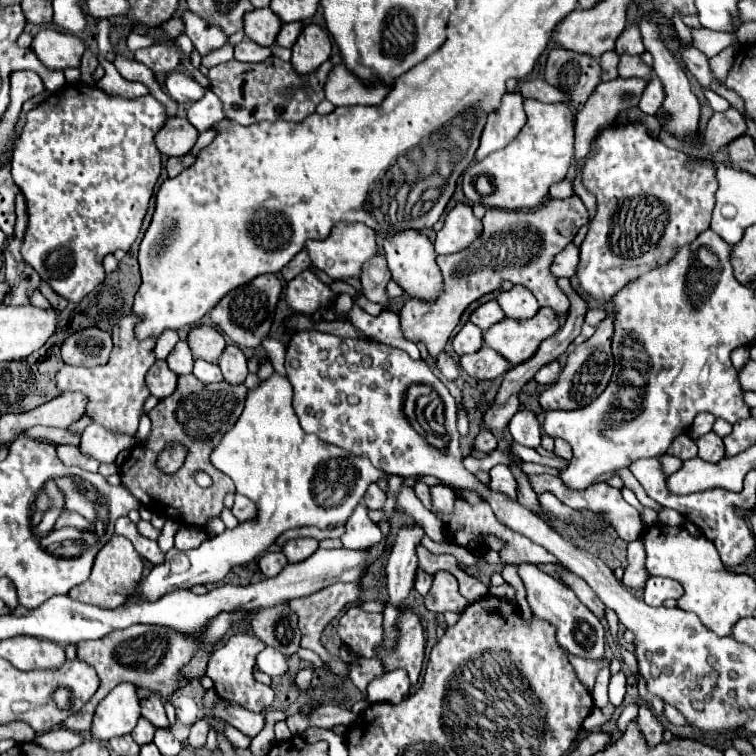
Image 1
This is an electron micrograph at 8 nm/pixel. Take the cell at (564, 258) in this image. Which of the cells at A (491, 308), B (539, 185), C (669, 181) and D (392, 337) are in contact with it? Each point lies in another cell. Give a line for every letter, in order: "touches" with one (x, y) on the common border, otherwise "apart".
A: apart
B: apart
C: touches (578, 260)
D: apart

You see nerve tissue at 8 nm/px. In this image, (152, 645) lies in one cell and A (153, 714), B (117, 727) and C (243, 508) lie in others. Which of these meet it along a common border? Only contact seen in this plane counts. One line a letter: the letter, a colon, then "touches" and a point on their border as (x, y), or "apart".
A: touches (159, 696)
B: touches (105, 696)
C: apart

